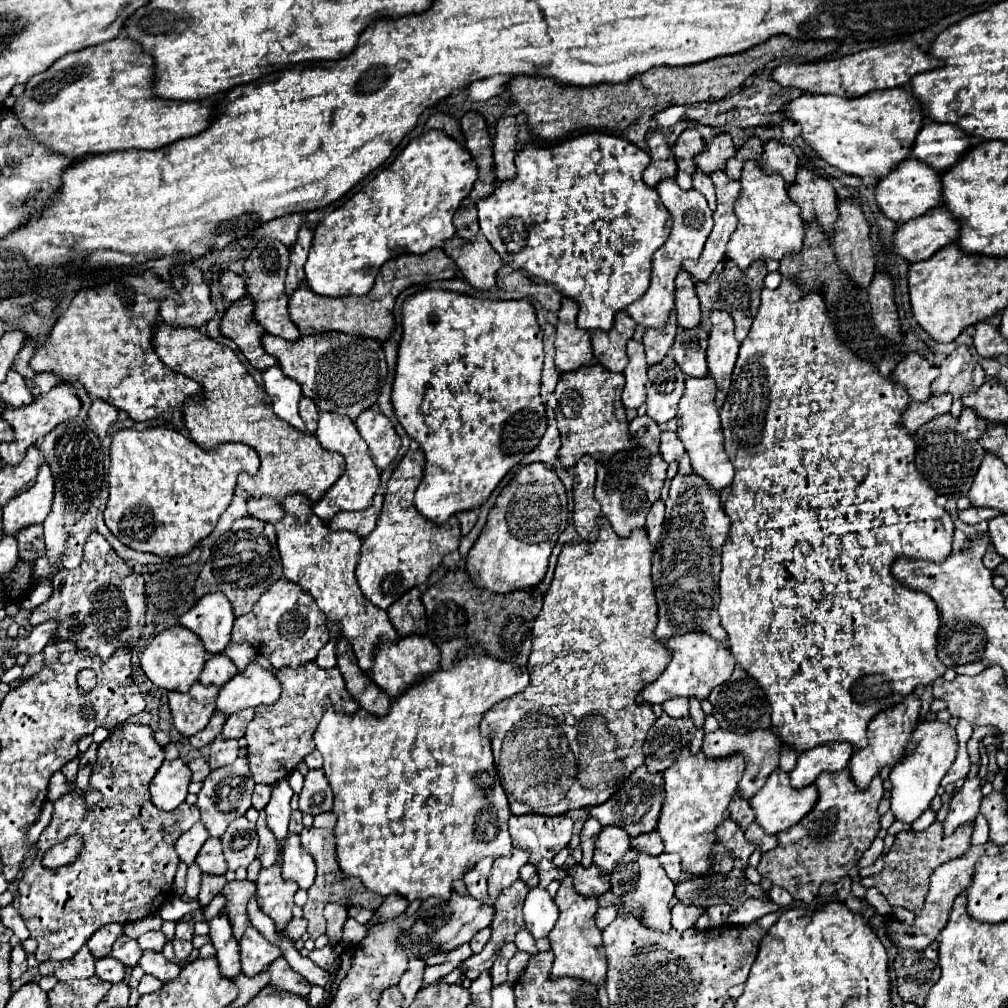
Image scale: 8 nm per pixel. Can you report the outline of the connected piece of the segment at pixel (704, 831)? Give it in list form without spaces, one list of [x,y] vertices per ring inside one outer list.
[[[684,749],[676,763],[664,773],[664,805],[656,831],[664,839],[664,851],[682,857],[684,871],[692,875],[706,875],[710,871],[716,827],[724,815],[728,817],[728,805],[738,789],[742,773],[744,757],[738,753],[726,759],[712,759],[702,751],[692,755],[688,749]]]

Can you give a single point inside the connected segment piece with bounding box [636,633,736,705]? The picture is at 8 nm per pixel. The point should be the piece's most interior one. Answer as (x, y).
(699, 663)

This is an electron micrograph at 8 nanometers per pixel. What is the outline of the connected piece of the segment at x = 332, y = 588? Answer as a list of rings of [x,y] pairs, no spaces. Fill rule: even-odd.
[[[300,493],[286,497],[282,501],[282,509],[286,515],[276,523],[276,535],[278,551],[284,563],[284,577],[298,583],[316,599],[320,611],[328,619],[332,639],[346,637],[354,647],[360,669],[364,673],[370,673],[378,641],[394,641],[398,639],[398,633],[392,627],[386,611],[372,605],[358,587],[354,571],[360,557],[362,539],[346,529],[330,531],[326,521],[318,521],[318,517],[314,515],[312,501]]]

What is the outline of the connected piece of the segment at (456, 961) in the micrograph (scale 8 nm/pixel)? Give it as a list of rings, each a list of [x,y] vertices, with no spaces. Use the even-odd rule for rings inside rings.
[[[466,943],[466,945],[460,945],[458,949],[452,949],[450,953],[448,953],[448,957],[446,957],[446,961],[442,963],[442,969],[444,969],[444,973],[450,973],[450,971],[454,971],[462,961],[466,961],[468,957],[472,955],[472,949],[470,949],[470,945]]]

